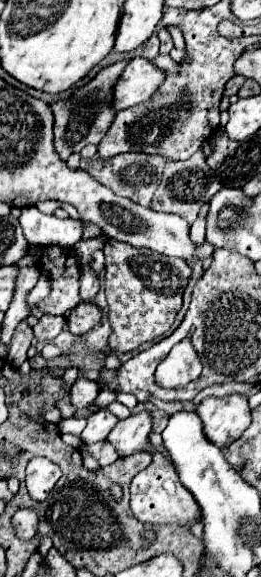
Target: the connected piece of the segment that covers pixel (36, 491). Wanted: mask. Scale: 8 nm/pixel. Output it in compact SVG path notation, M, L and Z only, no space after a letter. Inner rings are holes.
M33 458L27 464L27 478L25 478L29 496L35 502L43 502L59 478L61 478L61 470L57 464L53 464L47 458Z

